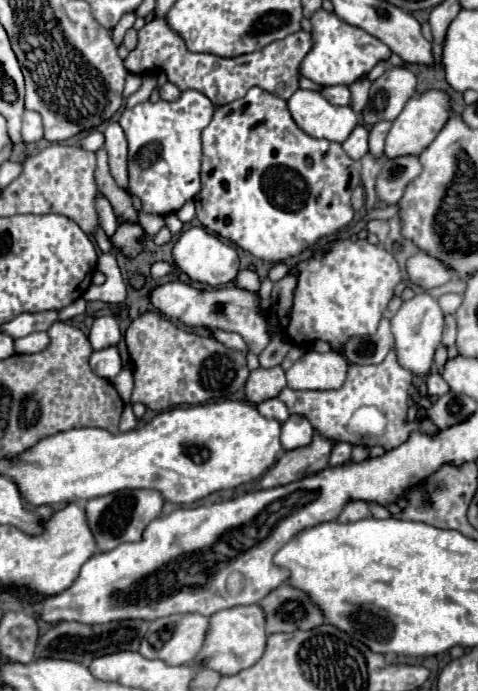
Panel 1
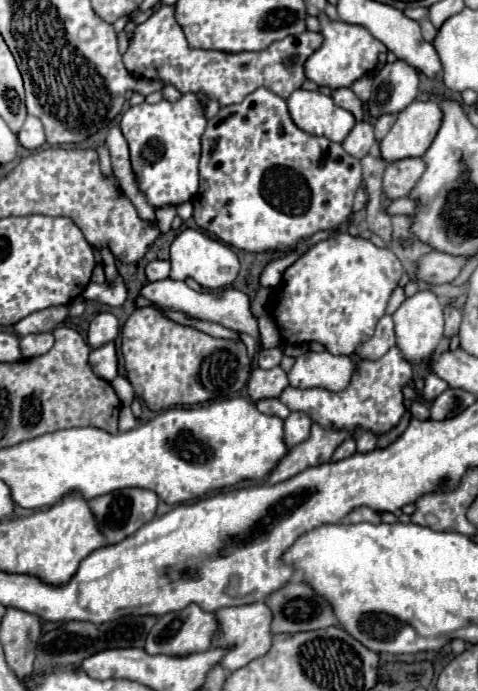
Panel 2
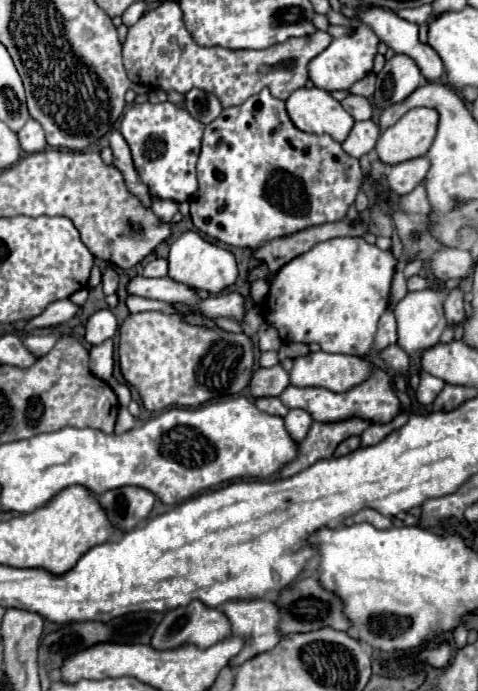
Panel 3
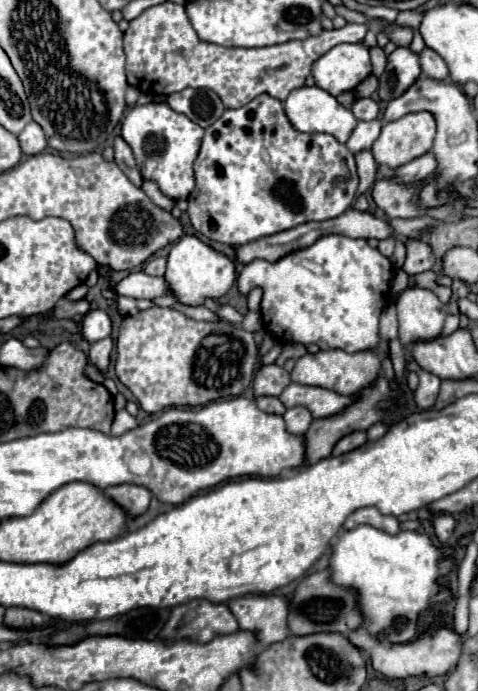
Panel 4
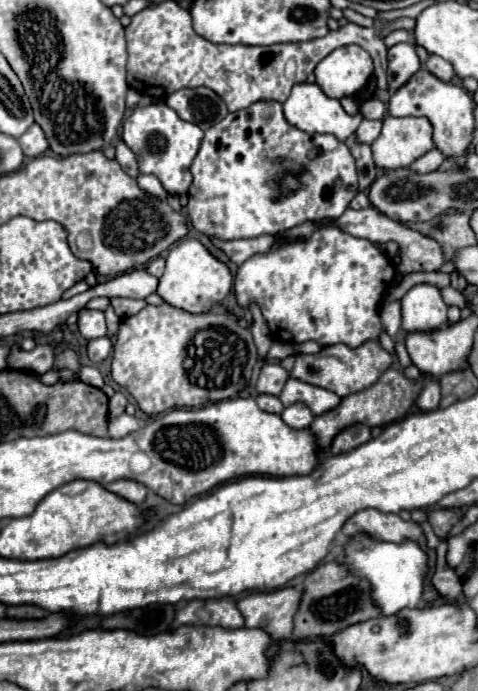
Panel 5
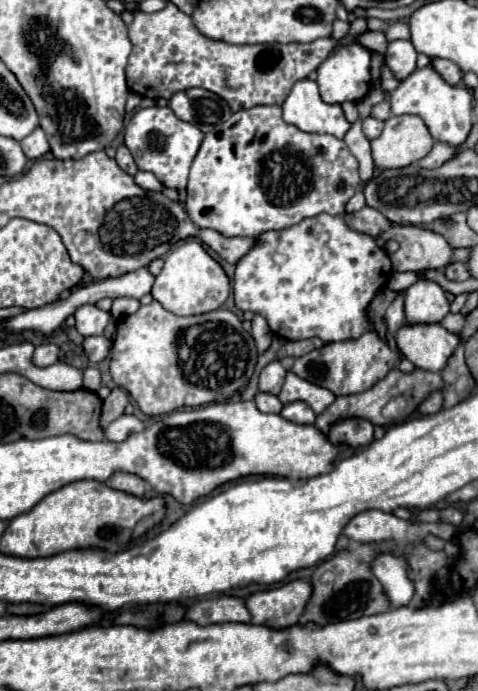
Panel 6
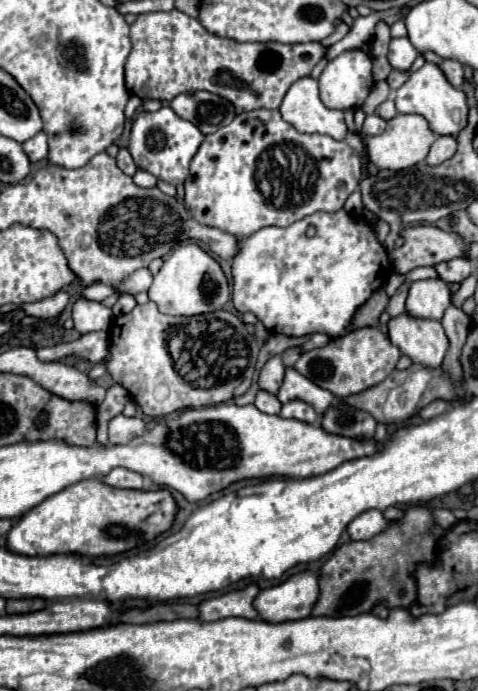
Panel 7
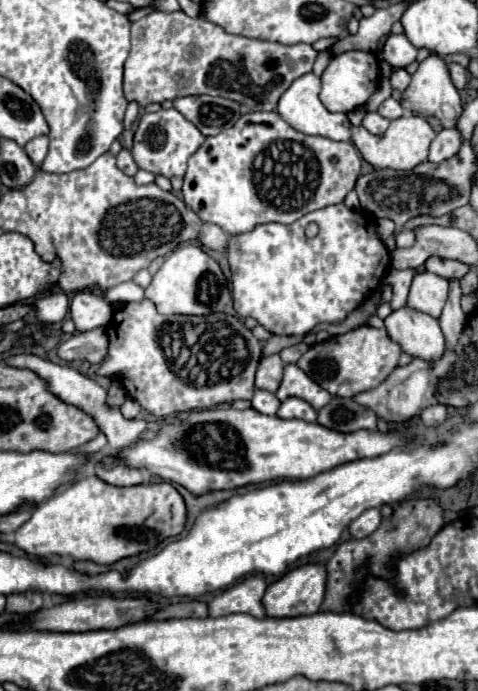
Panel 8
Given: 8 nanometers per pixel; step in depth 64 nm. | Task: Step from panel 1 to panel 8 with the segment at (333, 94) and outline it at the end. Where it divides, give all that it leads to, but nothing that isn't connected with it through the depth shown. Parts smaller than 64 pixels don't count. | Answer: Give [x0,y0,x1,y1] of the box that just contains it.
[378,98,404,120]

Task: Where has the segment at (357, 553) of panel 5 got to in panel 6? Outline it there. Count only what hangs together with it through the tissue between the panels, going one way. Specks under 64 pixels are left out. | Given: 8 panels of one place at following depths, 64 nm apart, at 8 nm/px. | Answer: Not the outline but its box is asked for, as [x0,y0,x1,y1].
[372,552,414,608]

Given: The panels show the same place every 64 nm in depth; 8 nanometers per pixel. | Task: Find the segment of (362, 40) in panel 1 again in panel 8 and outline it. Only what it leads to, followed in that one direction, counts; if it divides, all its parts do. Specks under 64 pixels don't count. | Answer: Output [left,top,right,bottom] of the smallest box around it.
[320,50,380,114]

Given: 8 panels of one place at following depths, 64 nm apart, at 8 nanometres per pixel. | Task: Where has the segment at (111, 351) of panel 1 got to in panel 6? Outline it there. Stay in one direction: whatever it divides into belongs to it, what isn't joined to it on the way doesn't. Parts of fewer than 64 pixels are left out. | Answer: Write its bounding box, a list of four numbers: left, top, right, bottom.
[82,334,112,362]

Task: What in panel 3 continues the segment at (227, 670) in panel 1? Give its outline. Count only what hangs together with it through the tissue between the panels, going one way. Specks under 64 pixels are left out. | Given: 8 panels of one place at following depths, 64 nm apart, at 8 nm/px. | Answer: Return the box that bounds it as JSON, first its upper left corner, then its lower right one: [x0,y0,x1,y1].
[220,598,282,666]

